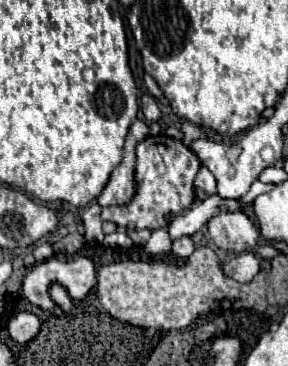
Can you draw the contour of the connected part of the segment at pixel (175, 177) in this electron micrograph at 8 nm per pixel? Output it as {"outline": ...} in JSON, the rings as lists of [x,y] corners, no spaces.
{"outline":[[[165,134],[147,136],[137,144],[137,168],[135,168],[135,182],[137,182],[137,196],[131,204],[103,208],[101,220],[111,220],[117,226],[125,228],[159,228],[165,222],[165,216],[177,214],[189,208],[195,200],[193,194],[193,178],[199,172],[201,162],[197,154],[185,146],[181,140],[173,140]]]}

